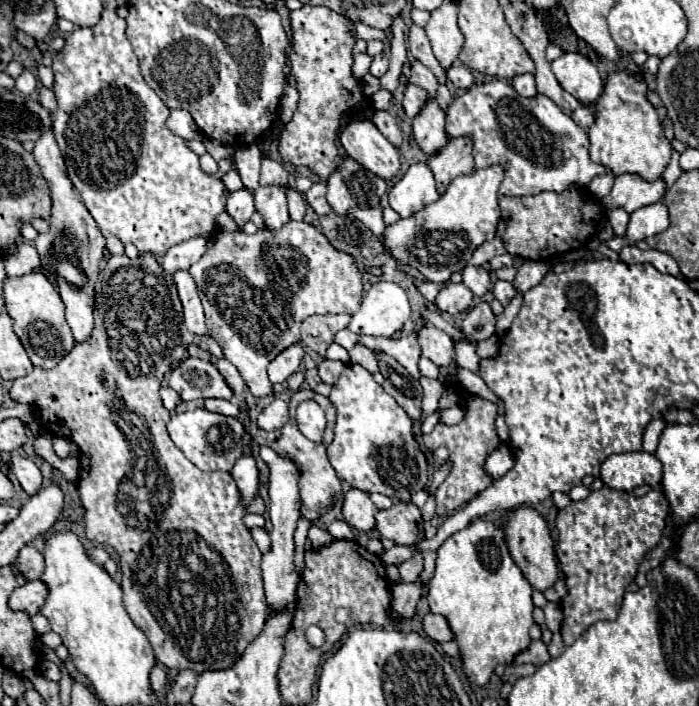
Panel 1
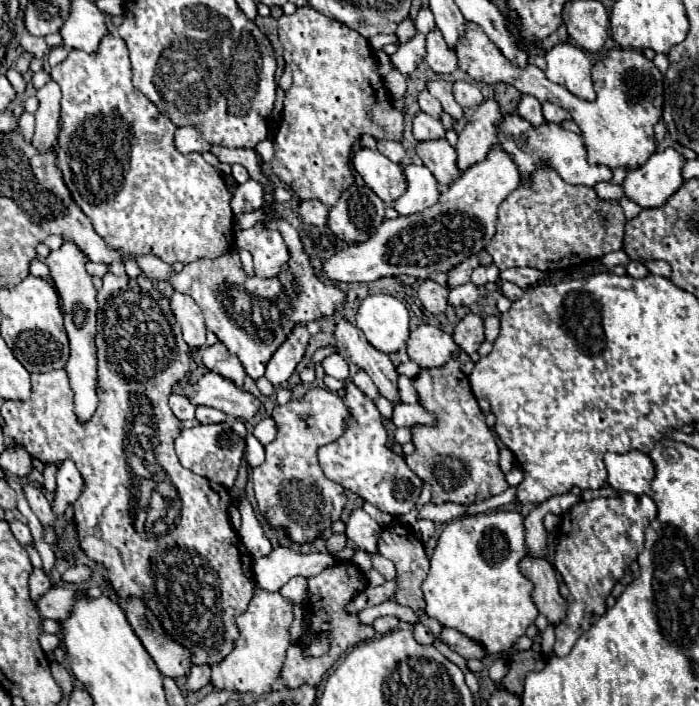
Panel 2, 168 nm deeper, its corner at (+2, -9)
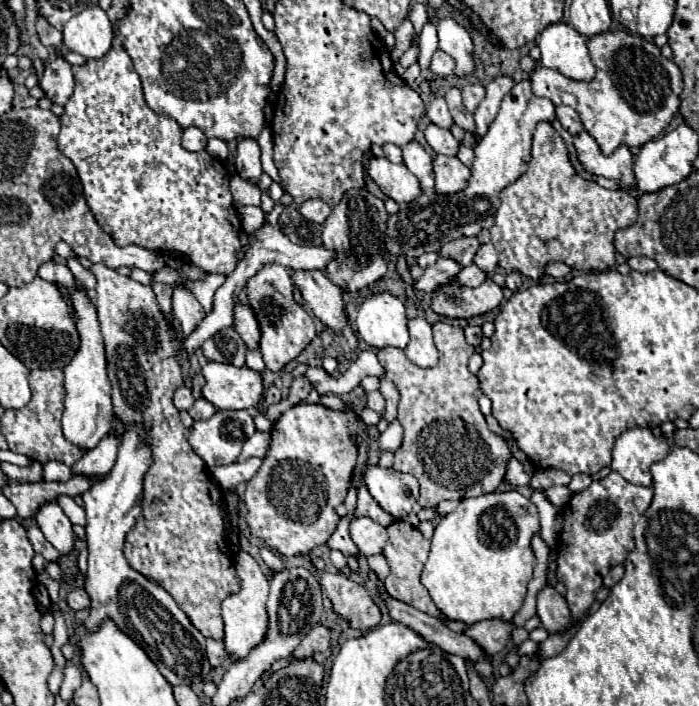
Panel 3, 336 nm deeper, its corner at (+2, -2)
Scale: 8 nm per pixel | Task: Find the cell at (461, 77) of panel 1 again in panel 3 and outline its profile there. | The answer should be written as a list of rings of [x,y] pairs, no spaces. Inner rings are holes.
[[[465,84],[461,92],[463,92],[463,104],[469,112],[475,112],[479,102],[485,98],[485,88],[481,84]]]

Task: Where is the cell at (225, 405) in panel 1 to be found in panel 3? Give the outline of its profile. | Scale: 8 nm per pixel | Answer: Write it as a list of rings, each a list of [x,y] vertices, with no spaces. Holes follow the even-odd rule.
[[[205,398],[195,400],[195,404],[193,404],[191,410],[189,410],[189,414],[191,414],[193,420],[207,420],[207,418],[211,418],[215,412],[217,412],[217,408],[215,408],[211,402],[207,402]]]

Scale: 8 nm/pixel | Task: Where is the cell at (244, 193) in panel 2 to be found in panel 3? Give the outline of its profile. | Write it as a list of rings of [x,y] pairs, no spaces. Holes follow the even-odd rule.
[[[253,138],[239,140],[235,166],[237,166],[237,172],[239,172],[241,178],[247,178],[247,180],[251,180],[255,184],[259,182],[259,176],[263,174],[259,156],[261,156],[261,150],[259,150],[257,140],[253,140]]]

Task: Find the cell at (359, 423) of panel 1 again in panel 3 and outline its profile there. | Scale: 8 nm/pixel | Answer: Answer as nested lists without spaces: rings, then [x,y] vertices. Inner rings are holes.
[[[373,466],[365,472],[363,480],[375,502],[395,520],[411,514],[411,508],[419,498],[419,484],[411,474]]]

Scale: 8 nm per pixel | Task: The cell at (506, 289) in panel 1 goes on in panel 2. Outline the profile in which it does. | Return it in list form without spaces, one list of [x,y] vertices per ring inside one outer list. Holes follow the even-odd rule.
[[[501,283],[501,293],[509,299],[509,301],[517,301],[517,299],[521,299],[521,295],[525,293],[523,289],[519,289],[515,283]]]

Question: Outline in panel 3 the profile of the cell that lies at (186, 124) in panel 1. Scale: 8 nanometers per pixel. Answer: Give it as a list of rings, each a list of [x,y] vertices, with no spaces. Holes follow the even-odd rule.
[[[191,126],[191,128],[183,130],[183,148],[191,150],[191,152],[201,152],[205,148],[205,144],[207,144],[207,136],[199,128]]]

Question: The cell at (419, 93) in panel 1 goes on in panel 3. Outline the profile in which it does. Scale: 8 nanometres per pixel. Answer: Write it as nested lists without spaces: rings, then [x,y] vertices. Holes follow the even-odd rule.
[[[429,124],[425,128],[425,138],[431,144],[431,148],[437,154],[445,154],[445,156],[457,156],[459,150],[459,142],[453,138],[453,134],[445,128],[439,128],[435,124]]]

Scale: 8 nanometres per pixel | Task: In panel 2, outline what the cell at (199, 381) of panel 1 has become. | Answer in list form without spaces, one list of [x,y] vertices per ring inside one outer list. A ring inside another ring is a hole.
[[[207,371],[197,383],[181,383],[181,393],[193,405],[207,405],[241,419],[253,417],[259,409],[259,401],[251,393],[235,387],[231,381],[211,371]]]

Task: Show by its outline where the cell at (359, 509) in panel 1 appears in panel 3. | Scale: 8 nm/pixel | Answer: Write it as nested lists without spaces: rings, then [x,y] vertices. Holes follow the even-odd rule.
[[[357,518],[351,522],[351,538],[363,556],[381,554],[387,544],[387,530],[371,518]]]

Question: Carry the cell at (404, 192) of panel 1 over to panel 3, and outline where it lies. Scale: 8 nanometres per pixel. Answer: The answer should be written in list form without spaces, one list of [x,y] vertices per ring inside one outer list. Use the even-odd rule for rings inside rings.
[[[415,140],[405,144],[403,146],[403,162],[419,178],[423,190],[433,188],[433,180],[435,180],[433,178],[433,158],[421,144],[417,144]]]

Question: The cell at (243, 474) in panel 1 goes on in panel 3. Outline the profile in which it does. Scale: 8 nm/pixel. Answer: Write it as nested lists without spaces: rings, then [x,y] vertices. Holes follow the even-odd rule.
[[[263,548],[263,550],[261,550],[261,558],[263,558],[265,566],[267,566],[271,572],[281,572],[281,570],[285,568],[283,562],[281,562],[281,558],[279,558],[275,552],[271,552],[269,548]]]

